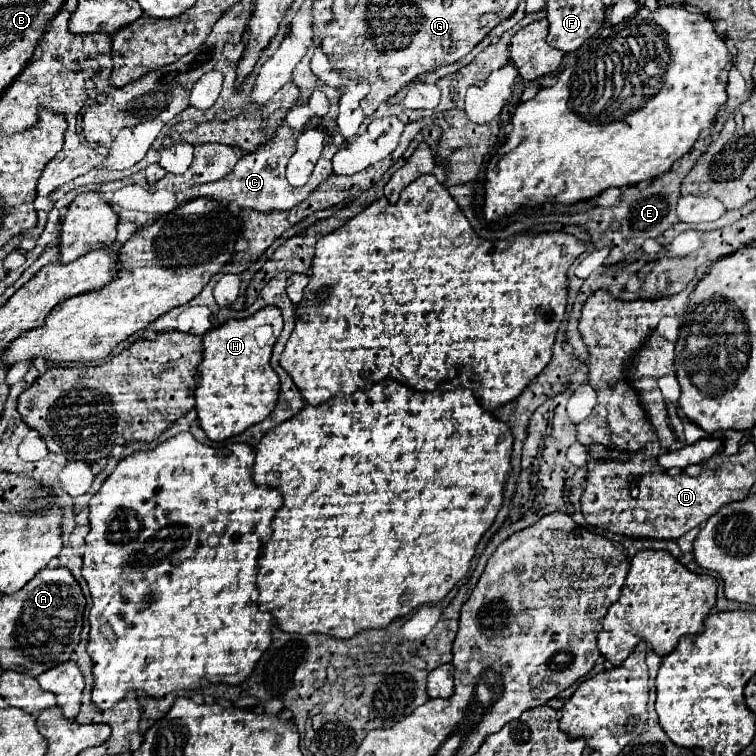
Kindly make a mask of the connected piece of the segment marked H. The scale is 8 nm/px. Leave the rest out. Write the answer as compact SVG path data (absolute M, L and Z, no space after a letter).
M266 305L264 309L256 311L252 317L246 319L228 319L220 327L214 327L202 335L202 361L198 365L198 389L194 391L196 397L196 411L200 427L206 431L206 435L212 441L224 441L228 437L234 437L248 429L254 423L264 421L278 399L280 393L280 379L270 369L270 355L272 347L282 331L282 313L276 305Z

